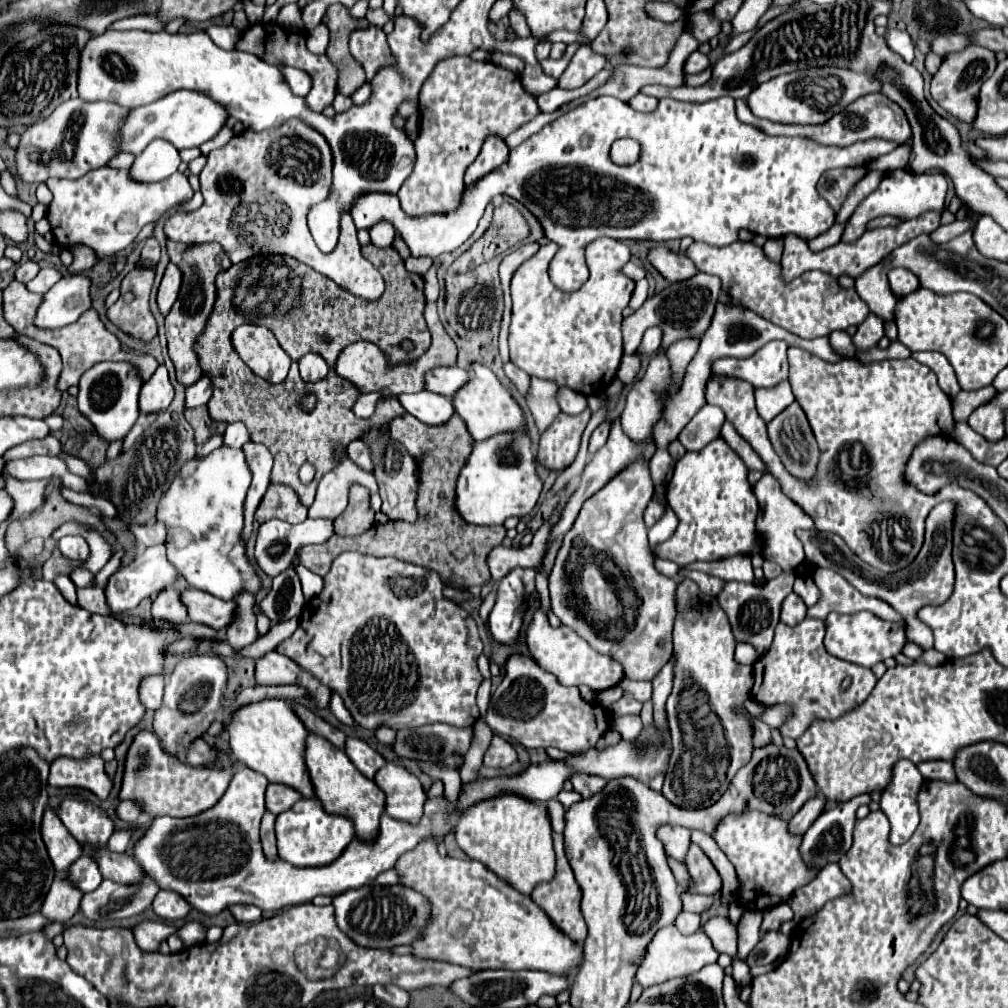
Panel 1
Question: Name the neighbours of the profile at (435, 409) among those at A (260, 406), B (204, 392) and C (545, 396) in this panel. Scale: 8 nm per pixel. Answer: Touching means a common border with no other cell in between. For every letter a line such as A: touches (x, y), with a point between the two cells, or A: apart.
A: touches (400, 404)
B: apart
C: apart

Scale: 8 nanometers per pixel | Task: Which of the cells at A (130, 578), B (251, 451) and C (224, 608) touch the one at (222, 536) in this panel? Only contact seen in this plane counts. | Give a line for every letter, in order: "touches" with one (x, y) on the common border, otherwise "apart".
A: touches (171, 562)
B: touches (245, 495)
C: touches (209, 593)

